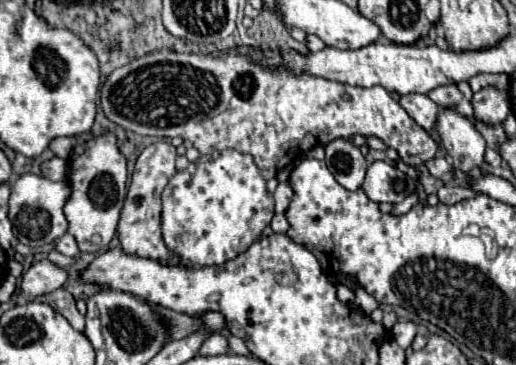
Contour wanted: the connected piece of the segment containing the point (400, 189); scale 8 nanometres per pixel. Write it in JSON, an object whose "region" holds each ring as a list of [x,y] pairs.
{"region":[[[374,161],[362,185],[364,193],[376,203],[400,203],[414,191],[414,181],[408,179],[406,173],[396,169],[390,163]]]}

